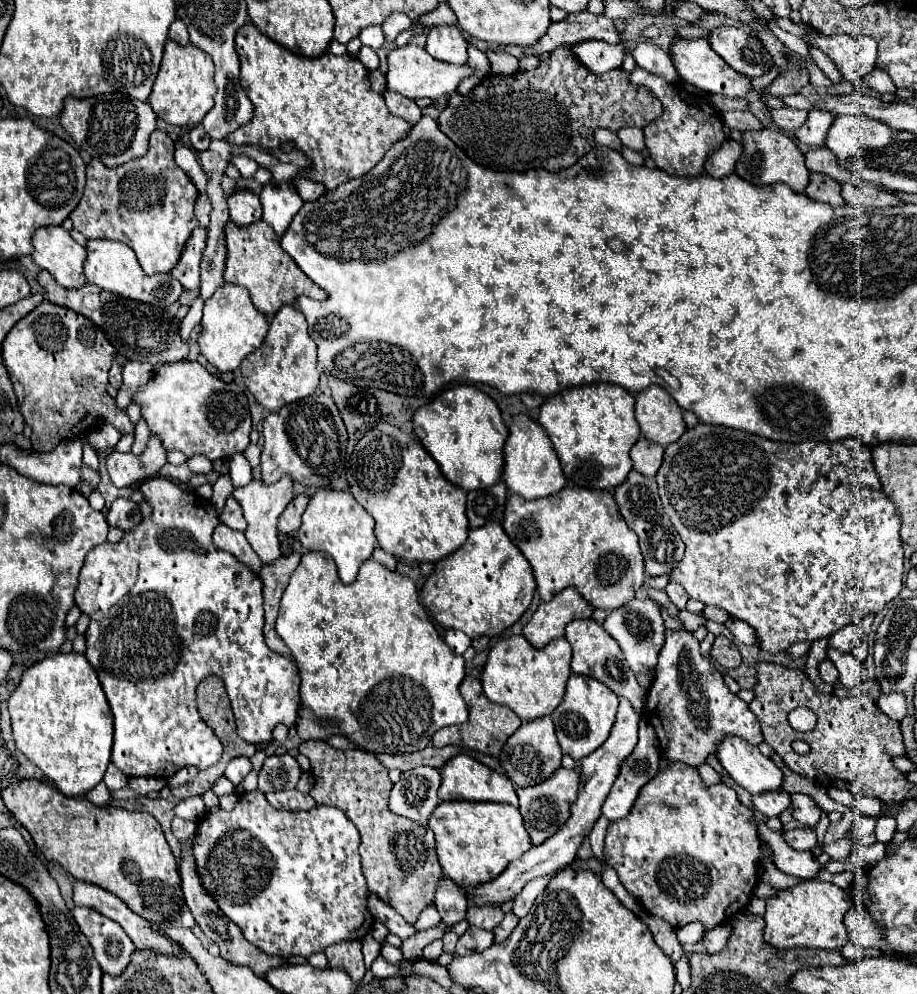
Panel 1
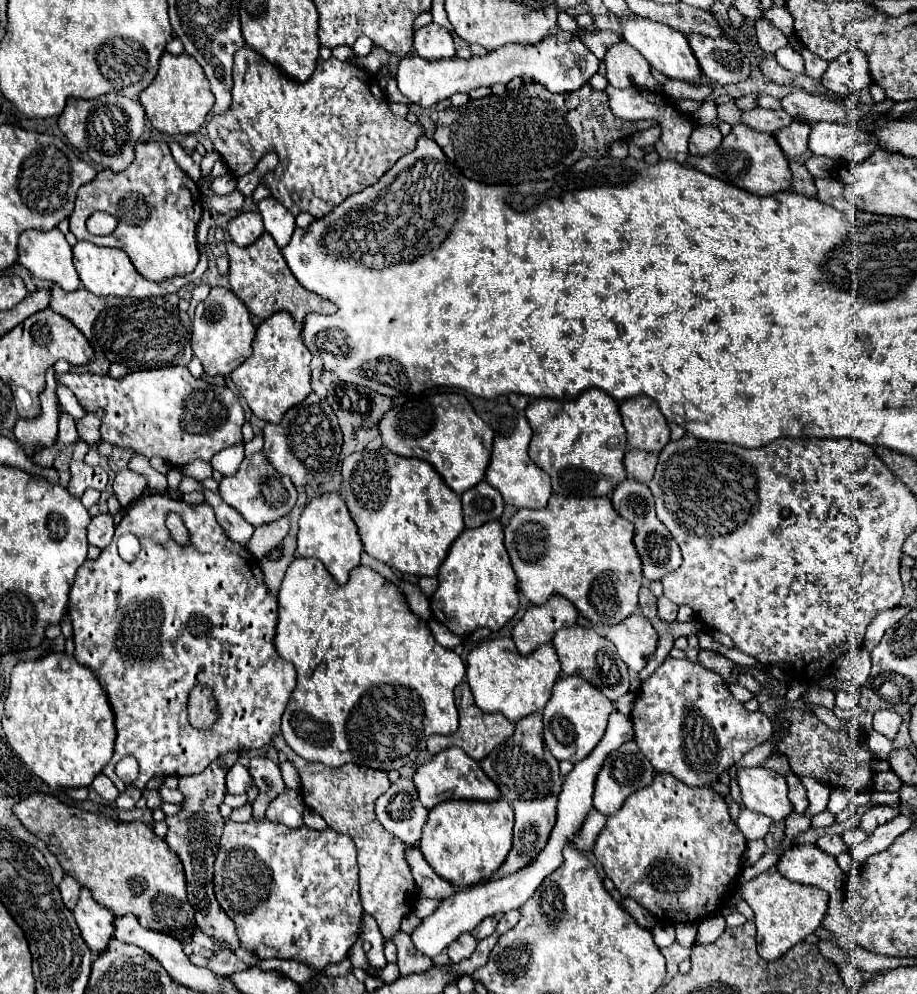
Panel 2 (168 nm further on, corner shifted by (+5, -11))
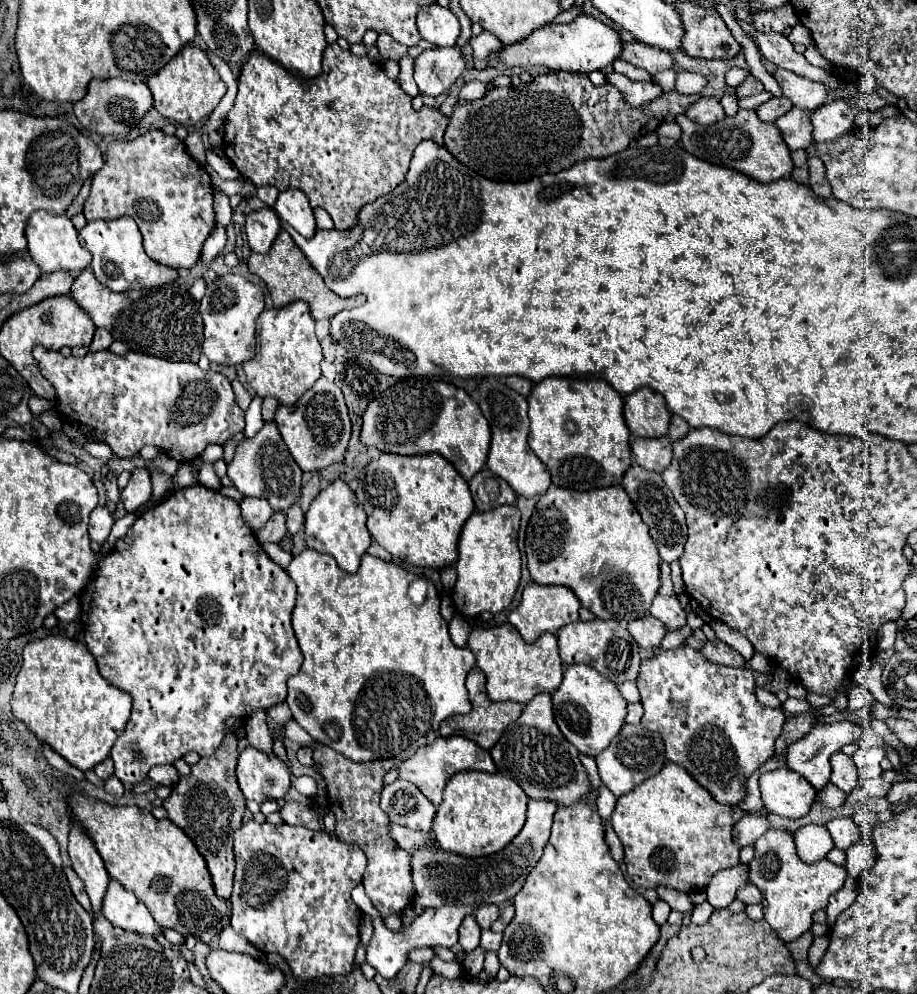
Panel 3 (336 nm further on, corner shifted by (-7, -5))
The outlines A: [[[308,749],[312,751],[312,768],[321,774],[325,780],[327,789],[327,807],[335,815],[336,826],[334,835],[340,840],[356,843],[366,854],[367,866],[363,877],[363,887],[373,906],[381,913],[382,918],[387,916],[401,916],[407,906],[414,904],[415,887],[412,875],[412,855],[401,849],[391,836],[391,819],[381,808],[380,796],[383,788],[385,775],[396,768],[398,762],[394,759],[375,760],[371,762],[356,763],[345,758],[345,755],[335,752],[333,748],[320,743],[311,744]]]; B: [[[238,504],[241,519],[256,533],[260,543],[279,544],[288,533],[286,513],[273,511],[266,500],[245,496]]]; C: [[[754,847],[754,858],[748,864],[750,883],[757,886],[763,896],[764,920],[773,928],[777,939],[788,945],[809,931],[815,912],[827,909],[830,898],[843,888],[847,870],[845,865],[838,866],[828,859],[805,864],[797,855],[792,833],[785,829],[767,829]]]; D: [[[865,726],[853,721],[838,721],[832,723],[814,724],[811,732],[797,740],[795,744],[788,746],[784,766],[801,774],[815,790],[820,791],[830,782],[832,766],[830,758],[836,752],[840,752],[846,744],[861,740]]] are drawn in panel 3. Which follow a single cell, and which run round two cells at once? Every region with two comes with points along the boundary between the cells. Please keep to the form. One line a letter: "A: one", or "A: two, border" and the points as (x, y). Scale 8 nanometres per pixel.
A: one
B: two, border (274, 511), (264, 525), (255, 532)
C: one
D: one

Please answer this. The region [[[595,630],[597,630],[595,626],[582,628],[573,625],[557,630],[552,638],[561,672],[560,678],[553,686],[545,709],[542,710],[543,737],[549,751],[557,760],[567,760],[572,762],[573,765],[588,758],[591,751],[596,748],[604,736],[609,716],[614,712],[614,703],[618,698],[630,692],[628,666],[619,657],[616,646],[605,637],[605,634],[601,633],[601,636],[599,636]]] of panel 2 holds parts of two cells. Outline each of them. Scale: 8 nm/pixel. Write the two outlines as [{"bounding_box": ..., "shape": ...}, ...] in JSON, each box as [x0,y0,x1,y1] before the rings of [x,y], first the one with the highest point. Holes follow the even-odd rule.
[{"bounding_box":[552,625,630,703],"shape":[[[573,625],[555,632],[552,643],[558,656],[558,662],[560,662],[560,675],[582,676],[594,688],[597,688],[599,692],[615,703],[618,698],[630,692],[630,673],[628,666],[619,657],[616,646],[605,637],[605,634],[601,633],[601,636],[599,636],[595,630],[597,630],[595,626],[582,628]]]},{"bounding_box":[542,675,614,765],"shape":[[[560,675],[545,709],[542,710],[543,737],[551,754],[557,760],[567,760],[573,765],[588,758],[603,738],[614,709],[614,702],[582,676]]]}]

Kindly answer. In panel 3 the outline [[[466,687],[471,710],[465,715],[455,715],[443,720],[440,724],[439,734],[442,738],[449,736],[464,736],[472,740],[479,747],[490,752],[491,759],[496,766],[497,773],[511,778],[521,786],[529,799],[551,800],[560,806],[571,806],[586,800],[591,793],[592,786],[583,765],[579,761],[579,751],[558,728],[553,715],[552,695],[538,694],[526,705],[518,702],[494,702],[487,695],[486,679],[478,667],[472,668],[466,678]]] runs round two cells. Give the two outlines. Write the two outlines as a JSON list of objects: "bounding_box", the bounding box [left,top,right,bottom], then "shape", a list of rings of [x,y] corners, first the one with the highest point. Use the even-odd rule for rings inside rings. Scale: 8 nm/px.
[{"bounding_box":[439,667,524,750],"shape":[[[478,667],[472,668],[466,678],[466,687],[469,701],[472,704],[471,710],[465,715],[455,715],[443,720],[440,724],[439,734],[442,738],[449,736],[464,736],[472,740],[479,747],[491,750],[495,743],[505,733],[506,727],[513,724],[523,713],[524,705],[518,702],[494,702],[487,695],[486,679],[484,673]]]},{"bounding_box":[488,693,592,806],"shape":[[[549,693],[538,694],[524,705],[523,713],[519,719],[506,727],[505,733],[488,751],[496,766],[497,773],[511,778],[517,785],[521,786],[529,799],[551,800],[560,806],[571,806],[586,800],[591,793],[592,786],[584,766],[579,761],[579,751],[563,736],[555,722],[552,695]]]}]

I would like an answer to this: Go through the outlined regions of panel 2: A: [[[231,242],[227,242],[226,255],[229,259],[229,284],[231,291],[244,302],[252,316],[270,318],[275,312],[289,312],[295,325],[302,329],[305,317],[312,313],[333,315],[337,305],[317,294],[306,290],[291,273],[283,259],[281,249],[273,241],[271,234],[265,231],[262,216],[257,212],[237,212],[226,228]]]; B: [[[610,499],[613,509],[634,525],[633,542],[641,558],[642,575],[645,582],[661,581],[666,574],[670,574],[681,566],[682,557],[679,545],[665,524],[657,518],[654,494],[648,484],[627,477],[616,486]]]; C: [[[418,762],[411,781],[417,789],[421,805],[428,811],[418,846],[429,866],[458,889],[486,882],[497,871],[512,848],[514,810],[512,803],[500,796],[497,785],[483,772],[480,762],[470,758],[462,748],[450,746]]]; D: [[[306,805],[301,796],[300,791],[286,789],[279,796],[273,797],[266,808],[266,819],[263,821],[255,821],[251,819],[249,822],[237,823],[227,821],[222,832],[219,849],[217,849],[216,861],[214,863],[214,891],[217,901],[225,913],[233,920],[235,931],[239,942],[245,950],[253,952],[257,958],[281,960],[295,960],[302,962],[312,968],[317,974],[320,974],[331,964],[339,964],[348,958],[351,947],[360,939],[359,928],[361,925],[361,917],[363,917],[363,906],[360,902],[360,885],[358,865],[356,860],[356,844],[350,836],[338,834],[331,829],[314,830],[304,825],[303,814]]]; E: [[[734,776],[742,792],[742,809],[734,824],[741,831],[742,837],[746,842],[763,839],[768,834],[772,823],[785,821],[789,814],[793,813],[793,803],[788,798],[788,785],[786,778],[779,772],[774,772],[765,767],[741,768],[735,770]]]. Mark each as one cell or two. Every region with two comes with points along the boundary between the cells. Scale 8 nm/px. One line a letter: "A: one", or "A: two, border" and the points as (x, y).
A: two, border (265, 232), (250, 245), (242, 246), (231, 241)
B: one
C: two, border (499, 797), (489, 800), (446, 799), (440, 801), (428, 811)
D: two, border (266, 819), (289, 827), (303, 825)
E: two, border (742, 807), (744, 806), (763, 813), (772, 822)

